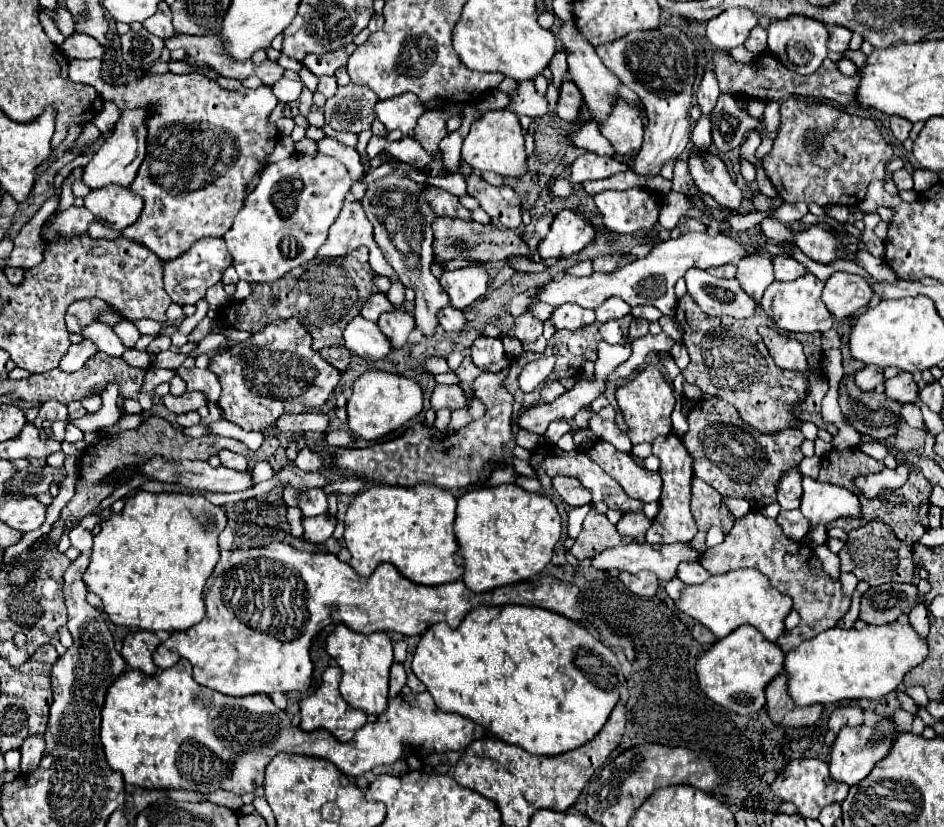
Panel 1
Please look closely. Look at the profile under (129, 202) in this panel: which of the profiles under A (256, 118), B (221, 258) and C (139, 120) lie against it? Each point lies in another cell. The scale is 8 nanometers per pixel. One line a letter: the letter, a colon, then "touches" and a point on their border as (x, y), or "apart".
A: touches (141, 209)
B: apart
C: touches (110, 184)

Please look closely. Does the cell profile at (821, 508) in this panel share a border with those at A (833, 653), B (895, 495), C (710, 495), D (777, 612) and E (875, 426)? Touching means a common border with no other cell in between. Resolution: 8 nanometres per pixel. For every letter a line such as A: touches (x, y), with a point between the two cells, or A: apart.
A: apart
B: touches (860, 509)
C: apart
D: apart
E: apart

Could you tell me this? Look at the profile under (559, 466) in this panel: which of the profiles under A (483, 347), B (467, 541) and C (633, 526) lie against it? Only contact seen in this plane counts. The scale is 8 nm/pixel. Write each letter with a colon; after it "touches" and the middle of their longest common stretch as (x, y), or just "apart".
A: apart
B: apart
C: touches (632, 511)

